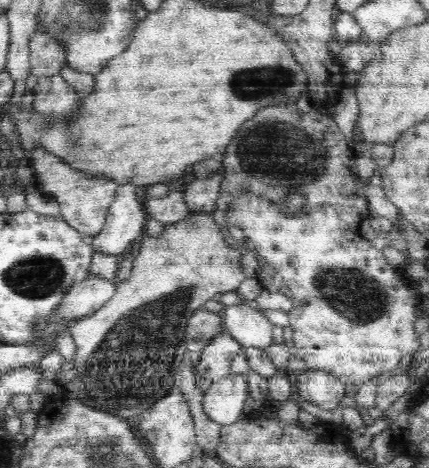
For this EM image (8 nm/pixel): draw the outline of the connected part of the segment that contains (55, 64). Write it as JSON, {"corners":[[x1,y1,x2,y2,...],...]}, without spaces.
{"corners":[[37,29,29,41,30,74,46,77,60,74,65,66,65,49,49,33]]}

